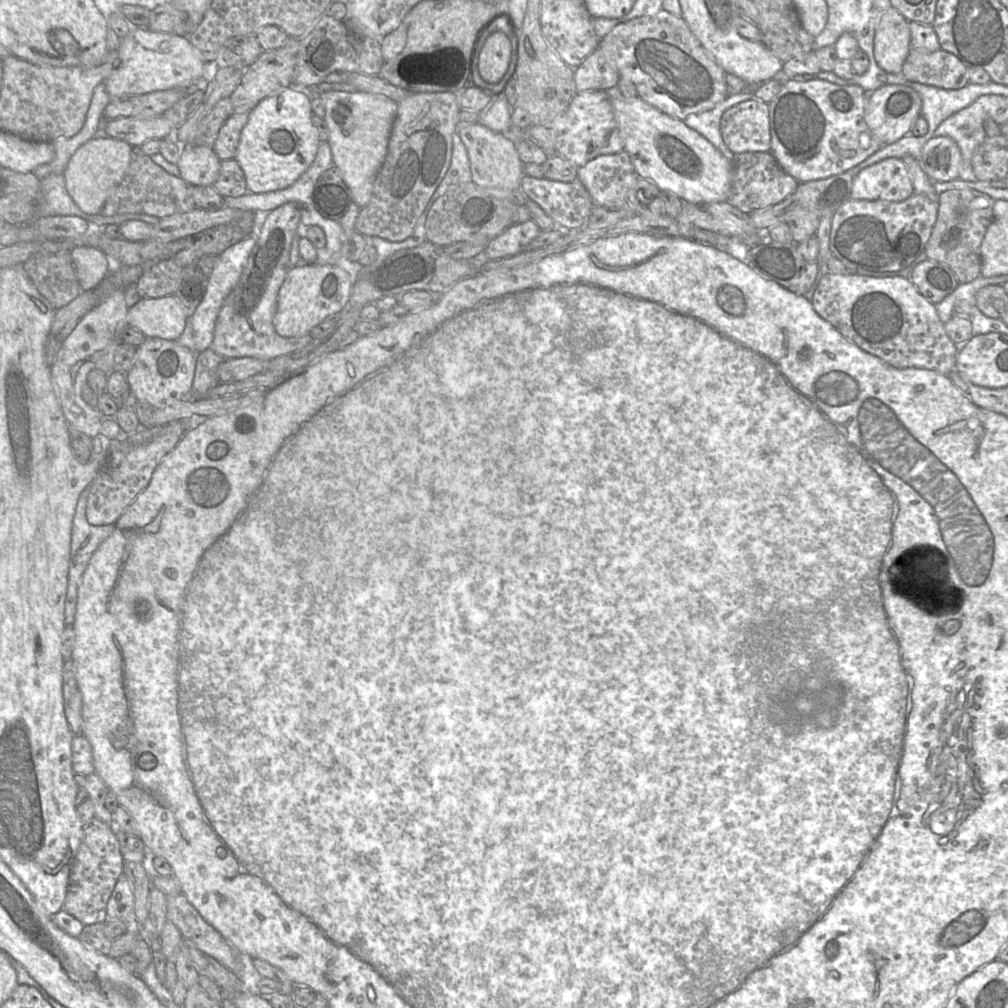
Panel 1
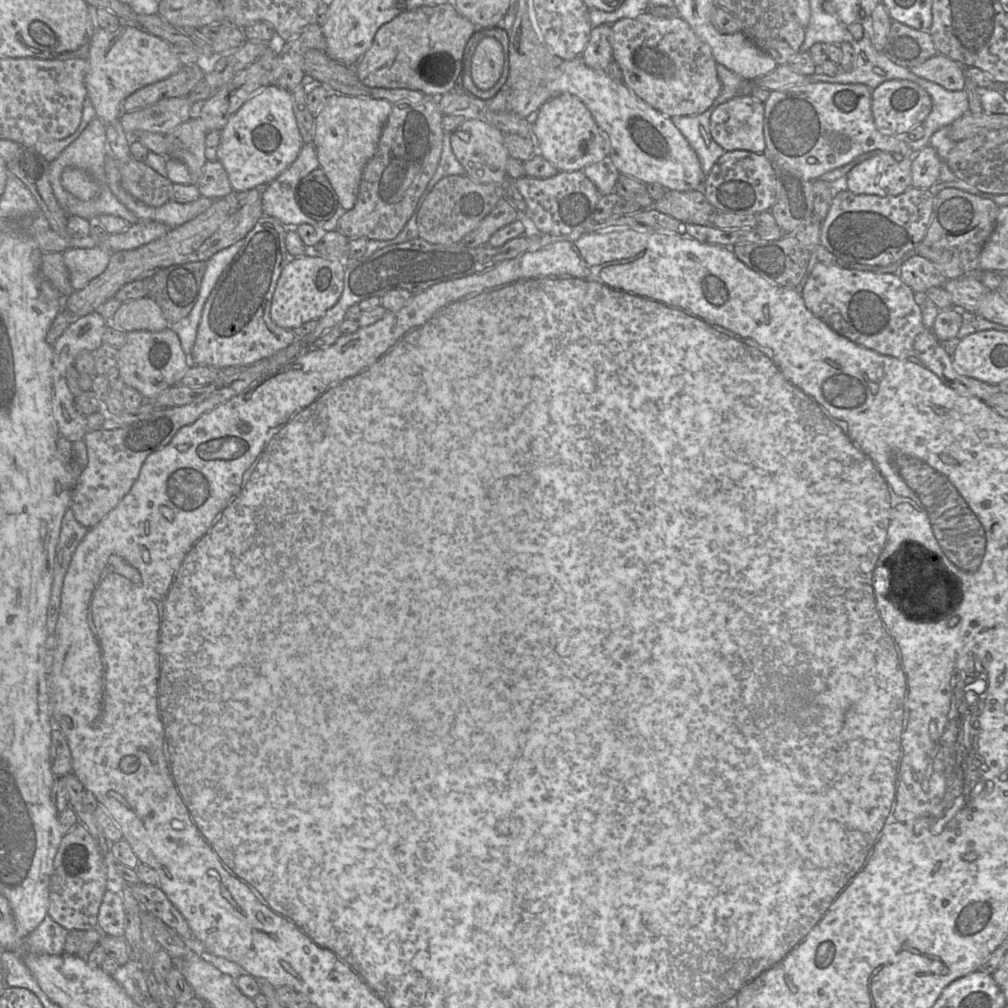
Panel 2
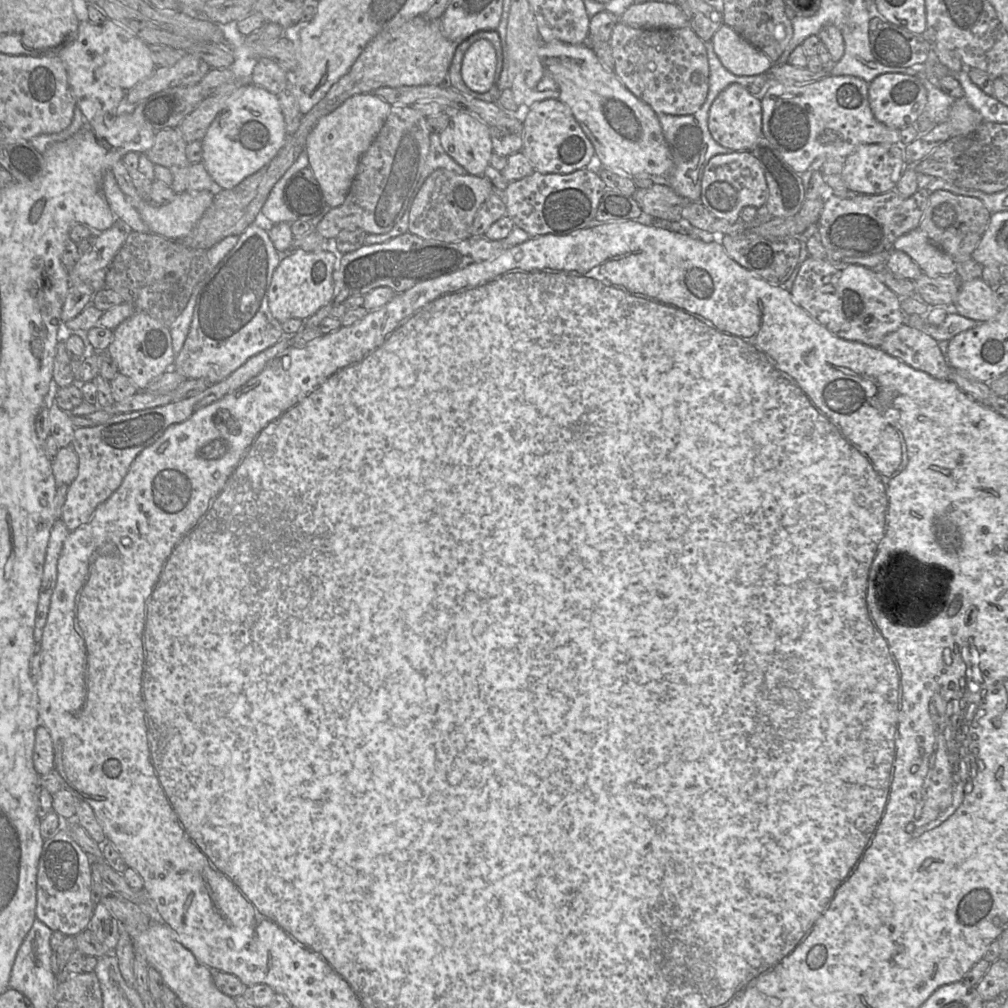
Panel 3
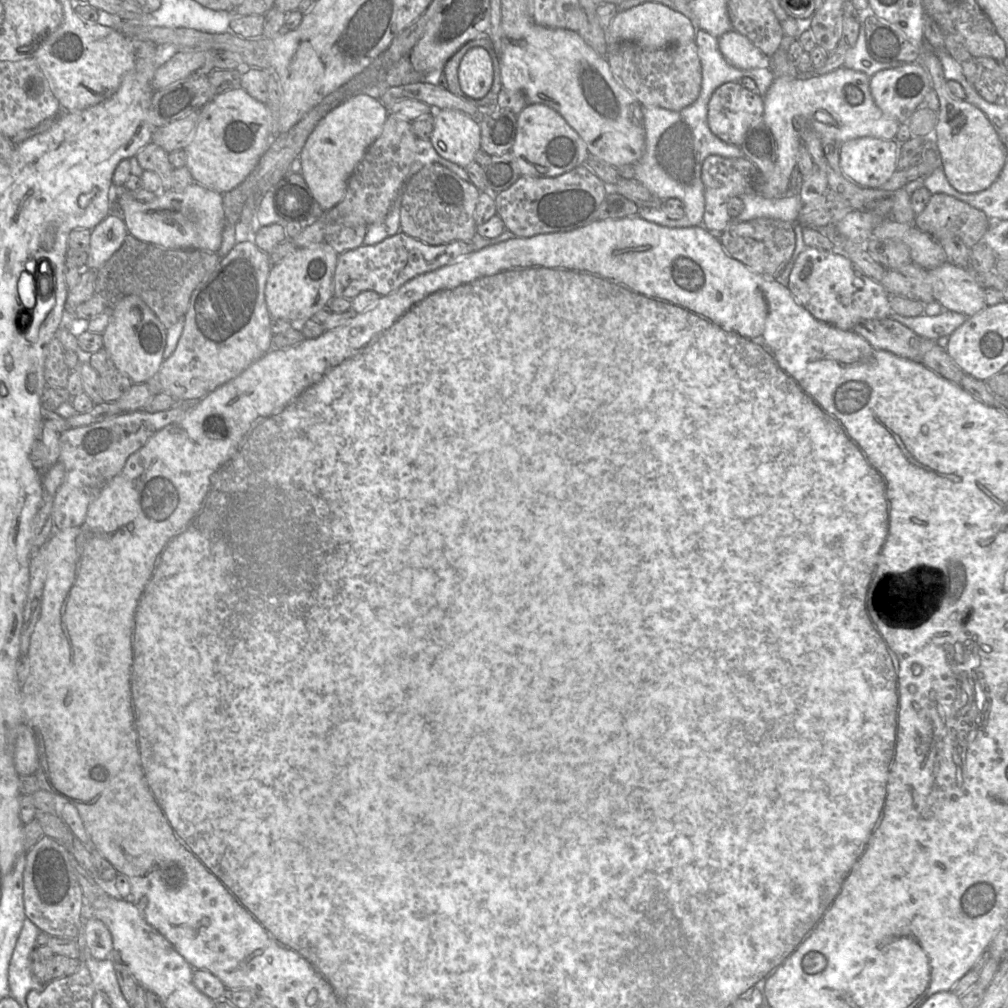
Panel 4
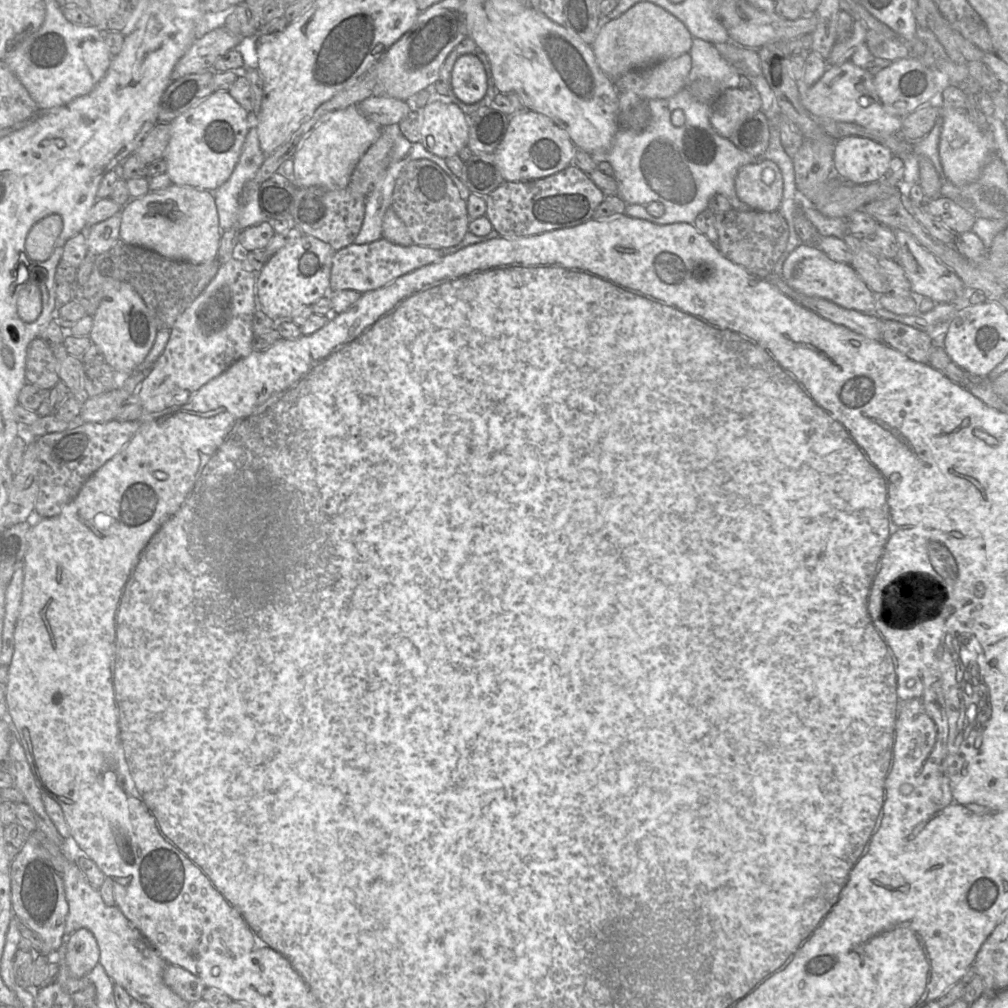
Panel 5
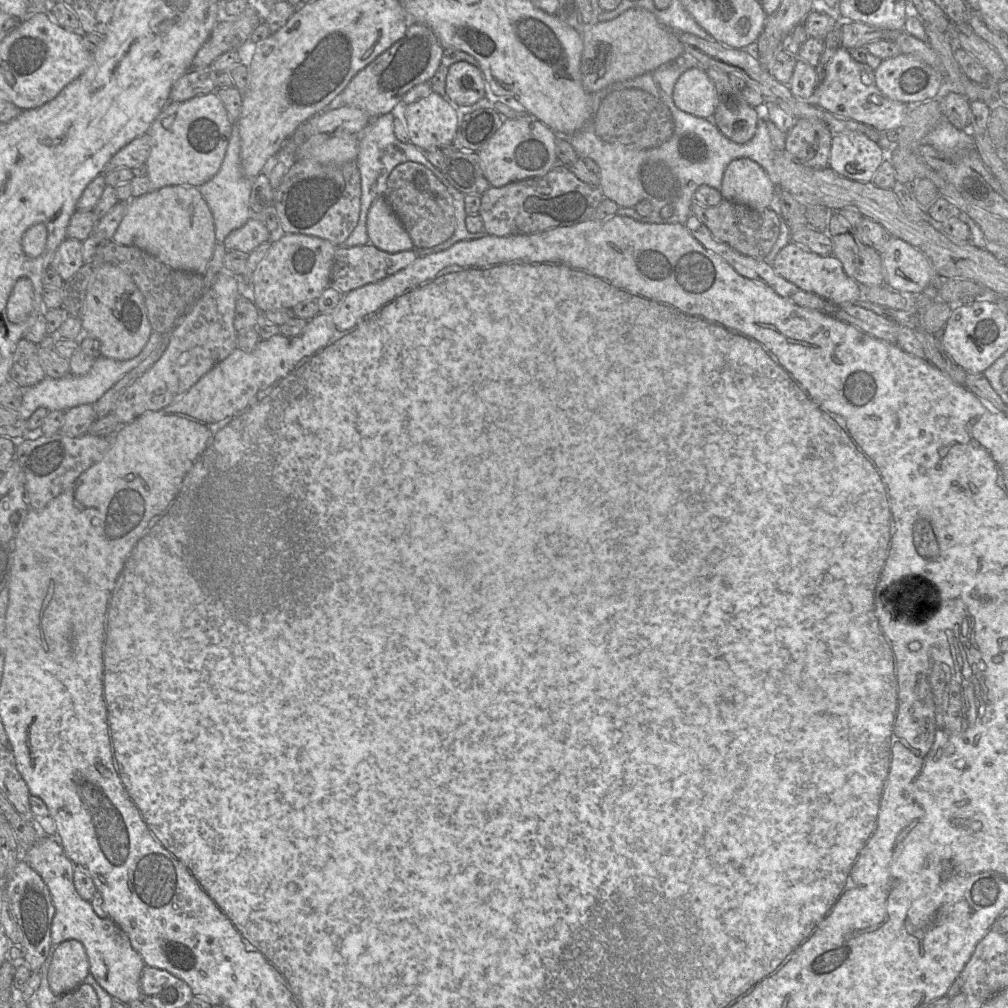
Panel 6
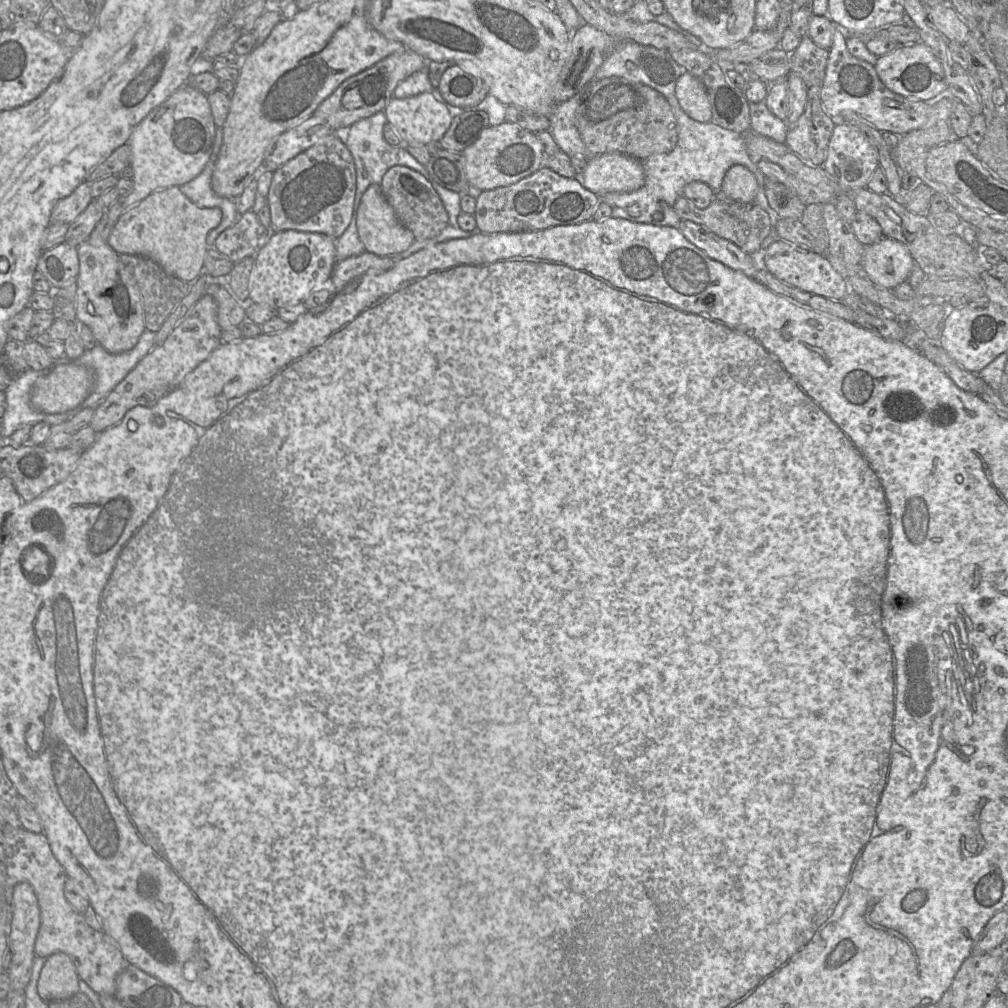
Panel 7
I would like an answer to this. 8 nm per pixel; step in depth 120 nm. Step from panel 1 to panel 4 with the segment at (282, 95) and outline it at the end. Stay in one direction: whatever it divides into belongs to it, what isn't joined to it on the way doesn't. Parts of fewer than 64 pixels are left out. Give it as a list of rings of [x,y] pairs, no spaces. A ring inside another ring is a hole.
[[[237,87],[214,95],[200,110],[195,133],[183,149],[194,184],[218,193],[231,191],[254,169],[272,138],[272,117],[265,103]]]

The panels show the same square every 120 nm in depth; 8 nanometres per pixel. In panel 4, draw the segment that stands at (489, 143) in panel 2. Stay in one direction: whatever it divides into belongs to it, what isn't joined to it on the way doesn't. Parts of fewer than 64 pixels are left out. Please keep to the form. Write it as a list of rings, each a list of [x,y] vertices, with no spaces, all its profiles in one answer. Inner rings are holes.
[[[432,109],[434,126],[429,137],[434,150],[463,169],[481,150],[481,132],[476,119],[457,110]]]

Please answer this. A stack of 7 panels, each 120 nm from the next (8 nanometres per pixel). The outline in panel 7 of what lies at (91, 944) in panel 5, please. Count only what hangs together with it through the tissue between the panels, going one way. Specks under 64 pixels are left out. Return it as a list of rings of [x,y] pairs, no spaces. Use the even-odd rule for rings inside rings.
[[[57,952],[46,958],[37,984],[42,1000],[53,1002],[65,1000],[79,991],[80,977],[72,958]]]

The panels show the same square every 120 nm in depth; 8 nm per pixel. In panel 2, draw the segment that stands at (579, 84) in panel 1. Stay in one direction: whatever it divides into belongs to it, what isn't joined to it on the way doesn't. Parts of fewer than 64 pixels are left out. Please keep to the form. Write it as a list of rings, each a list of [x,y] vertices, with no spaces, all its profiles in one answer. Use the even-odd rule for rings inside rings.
[[[611,25],[592,27],[589,41],[580,58],[588,67],[606,71],[613,60],[612,41]]]

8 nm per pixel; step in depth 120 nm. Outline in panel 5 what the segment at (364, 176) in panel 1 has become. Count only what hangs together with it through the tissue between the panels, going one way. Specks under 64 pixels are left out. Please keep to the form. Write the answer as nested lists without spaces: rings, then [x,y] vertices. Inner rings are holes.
[[[357,105],[324,116],[292,158],[292,183],[300,188],[319,187],[330,191],[347,188],[357,163],[380,132],[380,127],[362,115]]]

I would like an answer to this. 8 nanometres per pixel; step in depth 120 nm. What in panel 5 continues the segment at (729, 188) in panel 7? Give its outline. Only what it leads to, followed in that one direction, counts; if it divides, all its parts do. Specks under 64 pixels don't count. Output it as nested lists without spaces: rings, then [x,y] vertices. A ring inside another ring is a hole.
[[[761,159],[739,169],[735,189],[738,198],[752,210],[779,211],[783,177],[773,161]]]

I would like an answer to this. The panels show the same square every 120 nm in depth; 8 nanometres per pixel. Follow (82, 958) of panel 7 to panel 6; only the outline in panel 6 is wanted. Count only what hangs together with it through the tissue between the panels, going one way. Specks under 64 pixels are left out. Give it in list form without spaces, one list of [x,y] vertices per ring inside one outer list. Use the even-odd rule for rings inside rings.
[[[42,835],[34,846],[25,852],[21,851],[20,860],[28,863],[40,875],[50,892],[55,907],[55,915],[51,926],[51,943],[53,947],[67,940],[80,941],[88,956],[90,974],[100,986],[114,999],[124,1004],[142,1000],[140,977],[145,963],[132,946],[127,934],[112,919],[97,916],[90,902],[84,901],[77,895],[73,885],[75,864],[64,851],[59,836]]]

